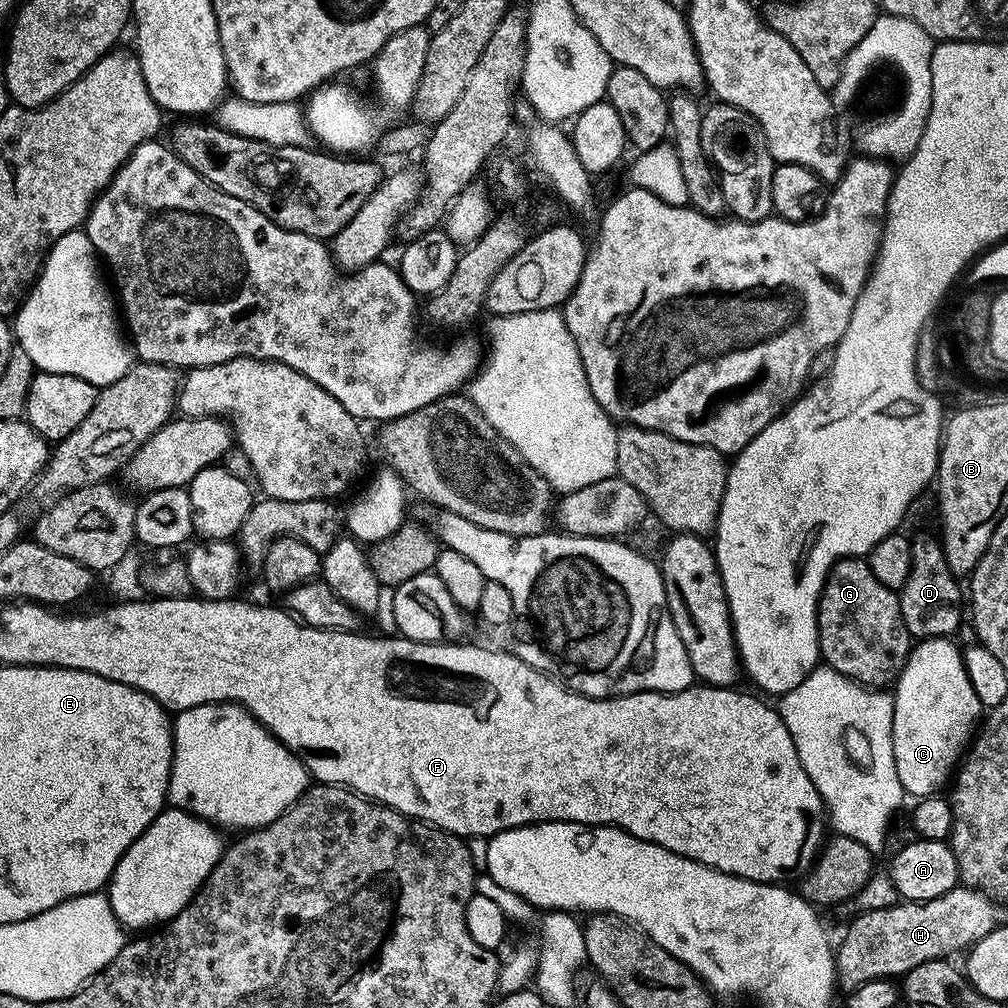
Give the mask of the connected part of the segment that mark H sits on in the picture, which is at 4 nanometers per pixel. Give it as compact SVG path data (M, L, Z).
M957 886L950 889L944 896L933 900L921 900L919 902L896 902L889 908L872 908L864 912L844 932L840 940L840 949L836 952L836 969L834 975L836 983L844 990L851 990L868 983L871 980L885 978L900 978L905 972L922 968L928 960L938 960L951 957L951 952L959 948L971 949L986 934L997 927L1000 912L991 896L984 892L977 892L975 888Z

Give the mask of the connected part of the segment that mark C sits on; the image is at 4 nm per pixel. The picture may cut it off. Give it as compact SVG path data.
M925 637L908 653L907 662L897 676L892 690L895 706L892 719L892 741L894 742L895 769L907 795L923 798L933 795L940 786L949 781L955 764L965 751L973 733L972 722L982 712L982 705L964 666L963 653L949 637Z

